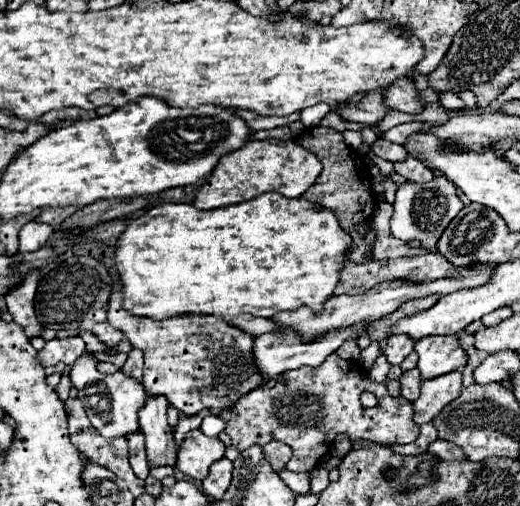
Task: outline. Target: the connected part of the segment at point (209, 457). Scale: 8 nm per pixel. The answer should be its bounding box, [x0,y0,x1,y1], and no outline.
[178,429,224,481]

